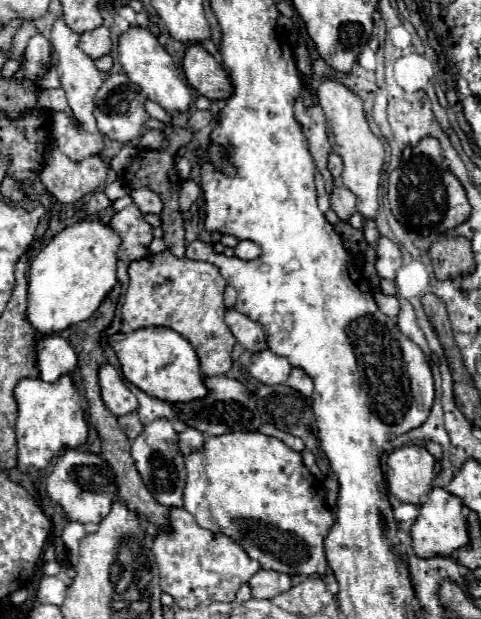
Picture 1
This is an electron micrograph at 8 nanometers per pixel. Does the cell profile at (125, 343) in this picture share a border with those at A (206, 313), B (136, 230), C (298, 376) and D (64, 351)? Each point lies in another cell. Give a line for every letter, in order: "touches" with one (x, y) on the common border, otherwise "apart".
A: touches (179, 334)
B: apart
C: apart
D: apart

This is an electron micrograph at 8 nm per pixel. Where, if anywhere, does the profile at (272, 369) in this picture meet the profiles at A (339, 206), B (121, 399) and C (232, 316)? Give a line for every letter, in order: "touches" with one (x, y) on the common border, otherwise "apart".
A: apart
B: apart
C: touches (259, 351)

